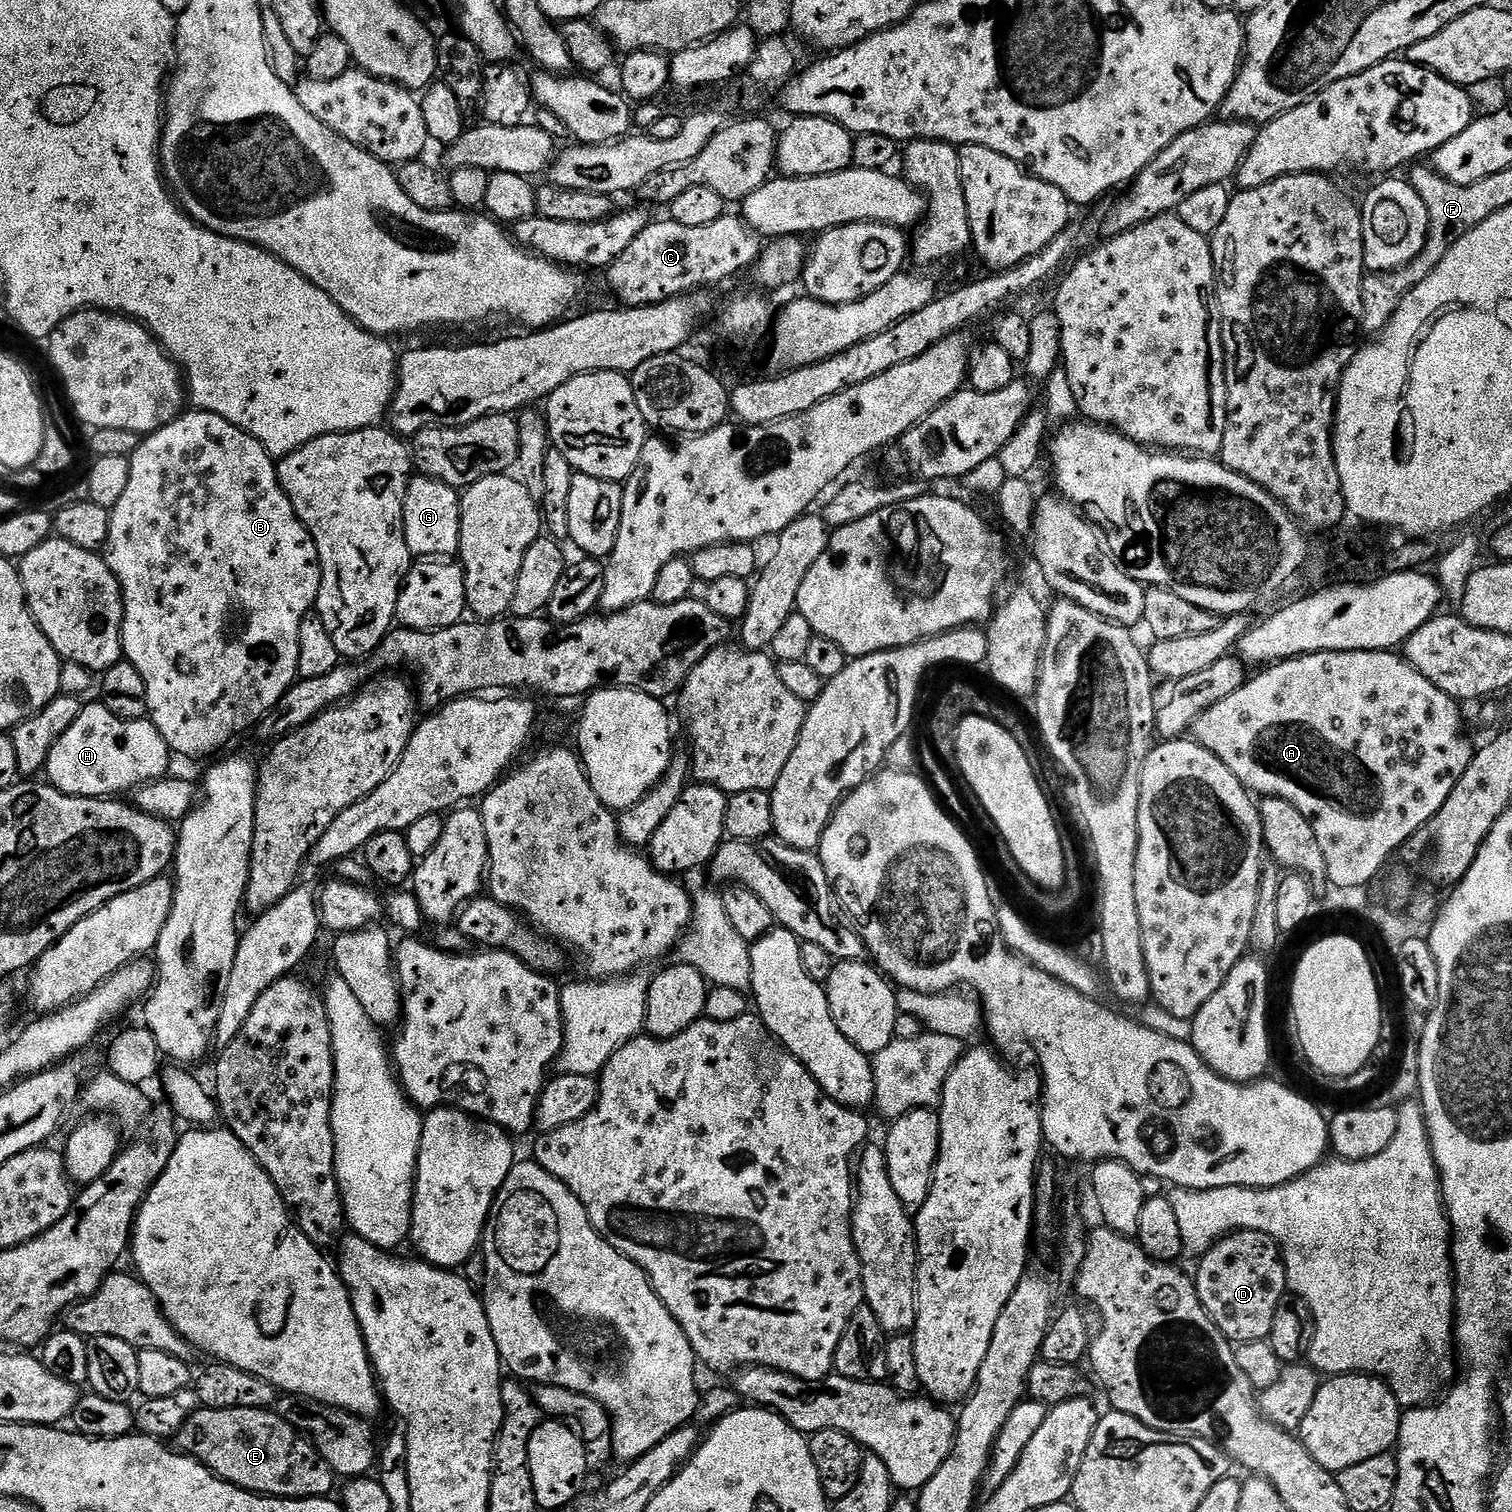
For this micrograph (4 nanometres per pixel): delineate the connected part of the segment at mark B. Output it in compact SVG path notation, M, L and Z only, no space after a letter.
M188 410L141 439L138 450L130 457L130 482L122 498L110 510L110 534L102 553L110 570L118 578L124 595L124 621L122 622L122 656L142 674L146 682L147 719L166 738L169 748L177 757L208 756L224 748L239 732L259 725L275 708L298 677L298 626L314 608L320 589L320 559L314 538L298 518L288 495L280 485L277 461L246 430L218 418L218 414Z

